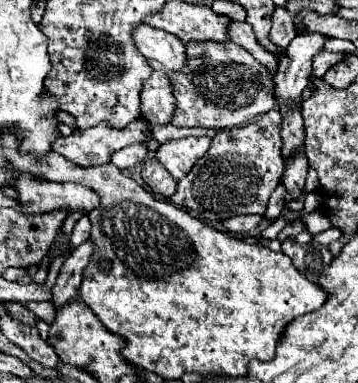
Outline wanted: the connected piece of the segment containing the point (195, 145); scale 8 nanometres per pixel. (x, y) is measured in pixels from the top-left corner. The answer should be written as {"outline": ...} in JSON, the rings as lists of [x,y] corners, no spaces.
{"outline":[[[185,137],[177,141],[165,141],[157,149],[155,157],[175,179],[181,179],[191,171],[197,159],[205,155],[205,151],[209,149],[209,141],[209,137]]]}

